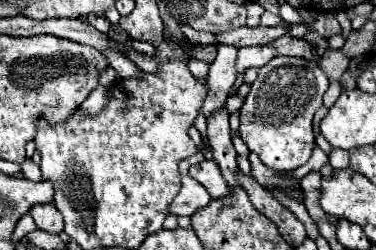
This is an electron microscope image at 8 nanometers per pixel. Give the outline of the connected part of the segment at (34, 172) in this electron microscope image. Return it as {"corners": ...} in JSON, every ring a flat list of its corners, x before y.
{"corners":[[25,158,25,160,21,162,21,172,23,172,23,176,25,176,27,180,33,180,33,182,41,182,41,180,43,180,39,166,37,166,31,158]]}

